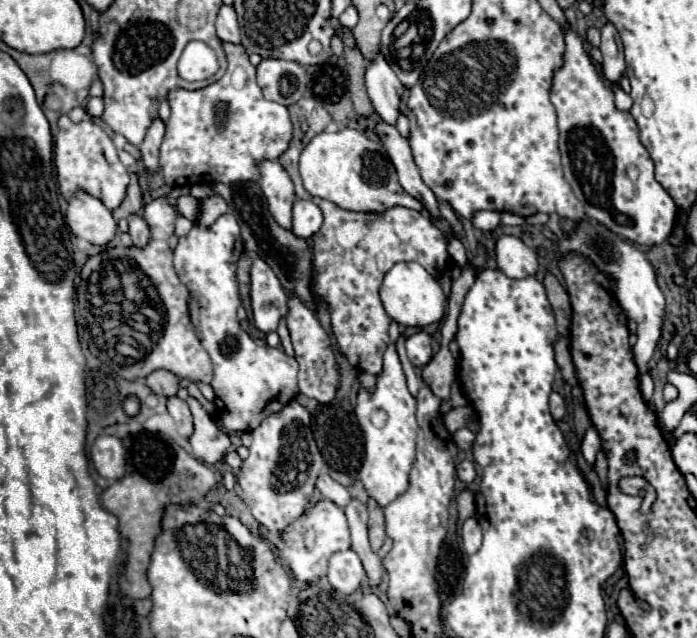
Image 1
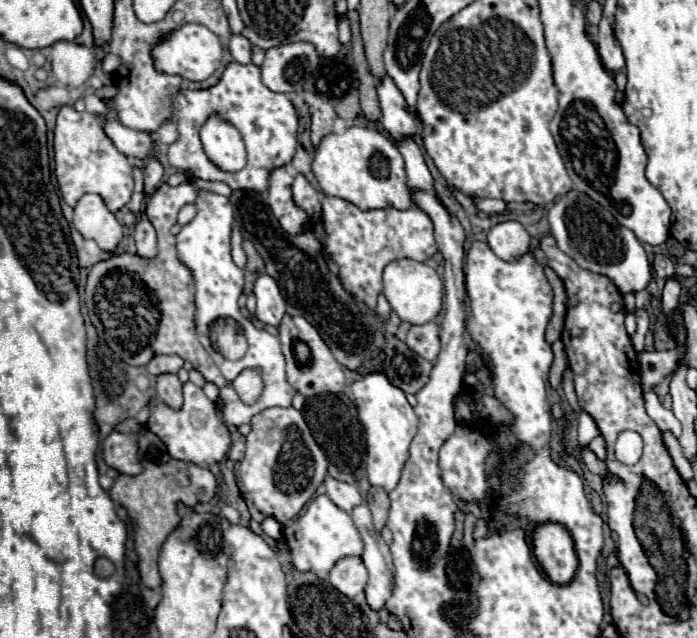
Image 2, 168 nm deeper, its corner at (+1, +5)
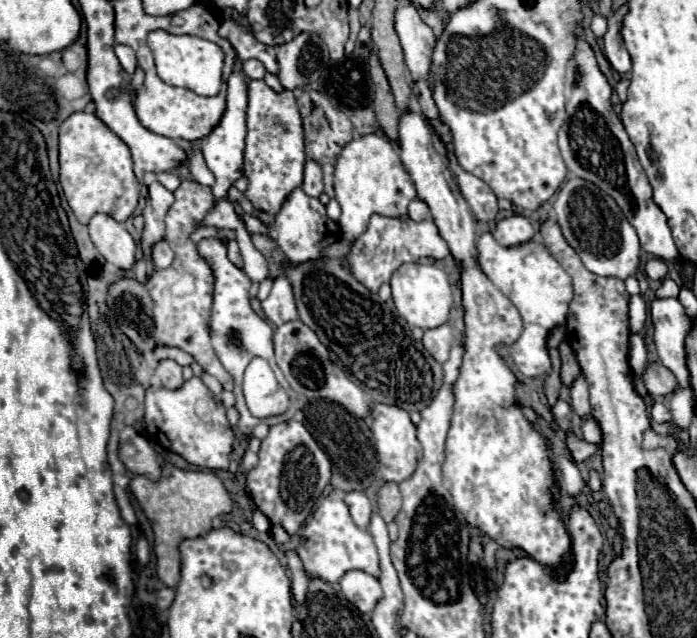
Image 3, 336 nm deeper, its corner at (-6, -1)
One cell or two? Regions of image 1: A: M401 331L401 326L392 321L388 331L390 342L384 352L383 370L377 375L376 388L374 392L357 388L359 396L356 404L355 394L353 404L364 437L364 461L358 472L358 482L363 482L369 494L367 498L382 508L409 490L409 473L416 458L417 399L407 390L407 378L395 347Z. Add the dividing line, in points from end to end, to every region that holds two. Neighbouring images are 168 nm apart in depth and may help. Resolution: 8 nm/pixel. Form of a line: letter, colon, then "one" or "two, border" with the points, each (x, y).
A: one

